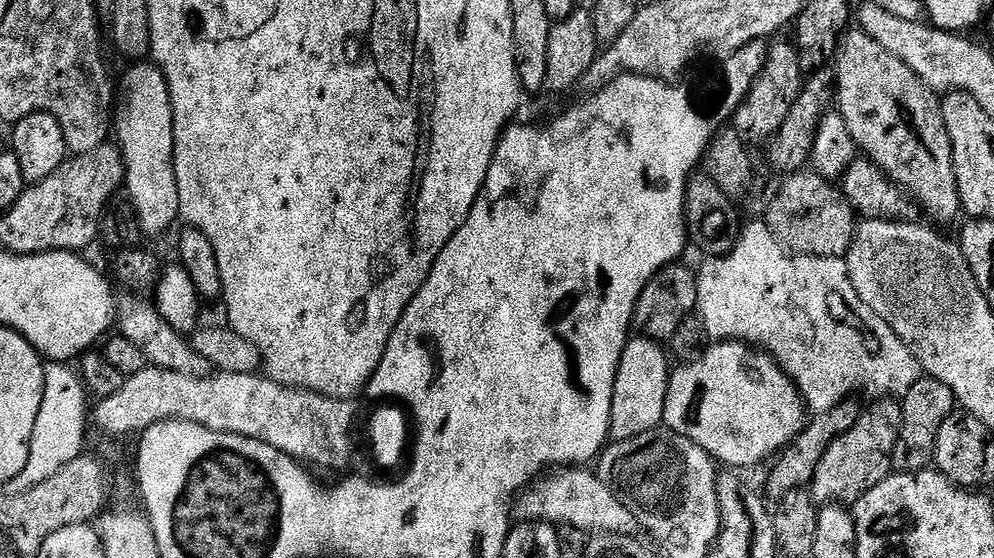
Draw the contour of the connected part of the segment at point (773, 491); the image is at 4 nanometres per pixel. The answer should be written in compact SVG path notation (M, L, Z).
M844 398L838 403L840 404L816 415L813 420L811 417L805 429L800 432L800 435L788 448L779 453L779 456L771 465L767 493L776 503L780 504L786 494L794 490L809 487L810 482L817 476L823 460L825 463L832 444L848 433L850 428L856 426L864 411L863 404L861 405L856 401L856 398Z

